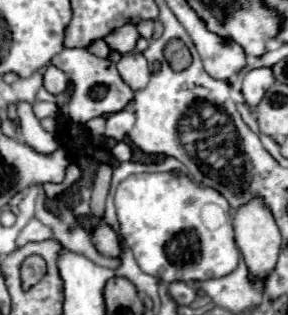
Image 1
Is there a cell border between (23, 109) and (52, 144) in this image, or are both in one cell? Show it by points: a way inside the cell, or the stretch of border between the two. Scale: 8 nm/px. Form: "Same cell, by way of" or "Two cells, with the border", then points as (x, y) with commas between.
Same cell, by way of (49, 144)

